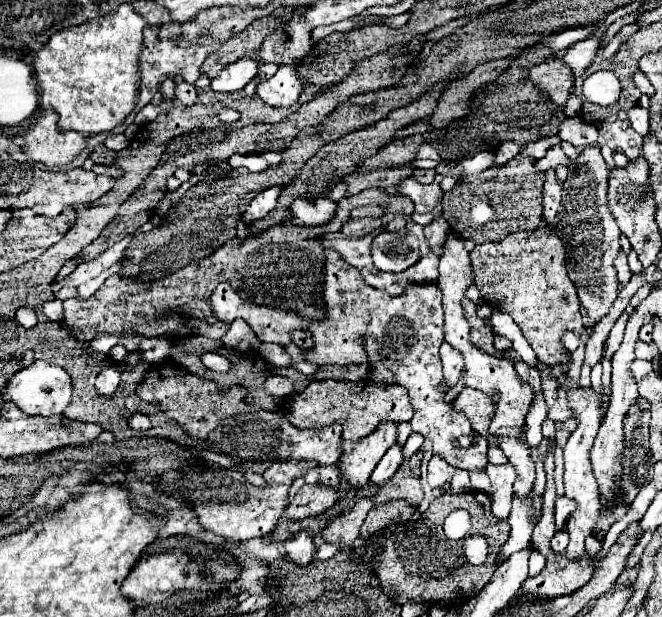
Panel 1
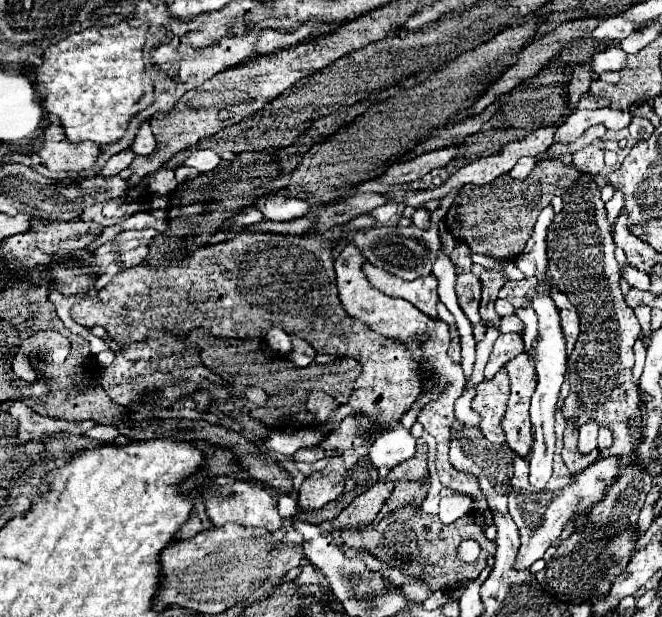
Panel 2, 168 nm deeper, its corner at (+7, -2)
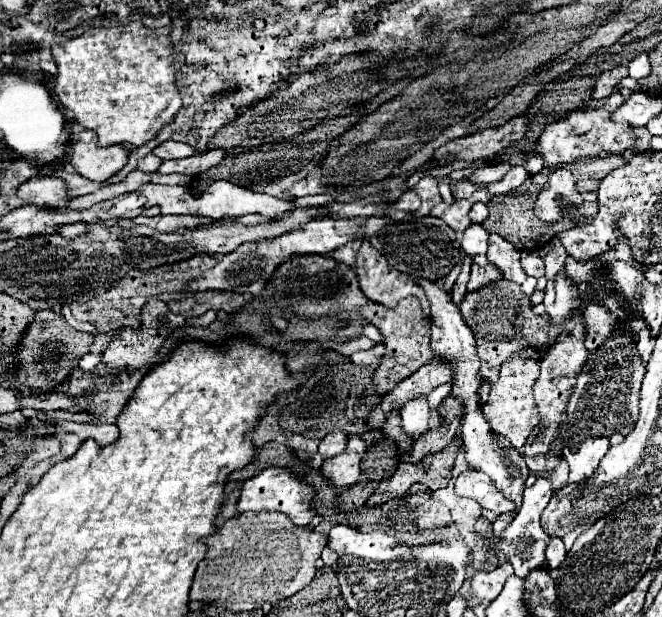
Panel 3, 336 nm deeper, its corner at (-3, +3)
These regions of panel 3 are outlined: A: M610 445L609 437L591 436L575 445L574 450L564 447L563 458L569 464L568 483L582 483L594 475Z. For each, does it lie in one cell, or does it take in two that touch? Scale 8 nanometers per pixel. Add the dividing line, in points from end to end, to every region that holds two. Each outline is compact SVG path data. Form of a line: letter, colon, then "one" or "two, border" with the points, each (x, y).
A: one

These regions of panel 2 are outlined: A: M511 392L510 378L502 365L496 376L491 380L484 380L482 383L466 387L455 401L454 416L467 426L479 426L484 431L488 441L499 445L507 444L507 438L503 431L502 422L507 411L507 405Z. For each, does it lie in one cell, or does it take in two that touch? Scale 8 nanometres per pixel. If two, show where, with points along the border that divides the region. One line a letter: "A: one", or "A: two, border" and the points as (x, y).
A: two, border (477, 386), (470, 406), (478, 415), (480, 426)

